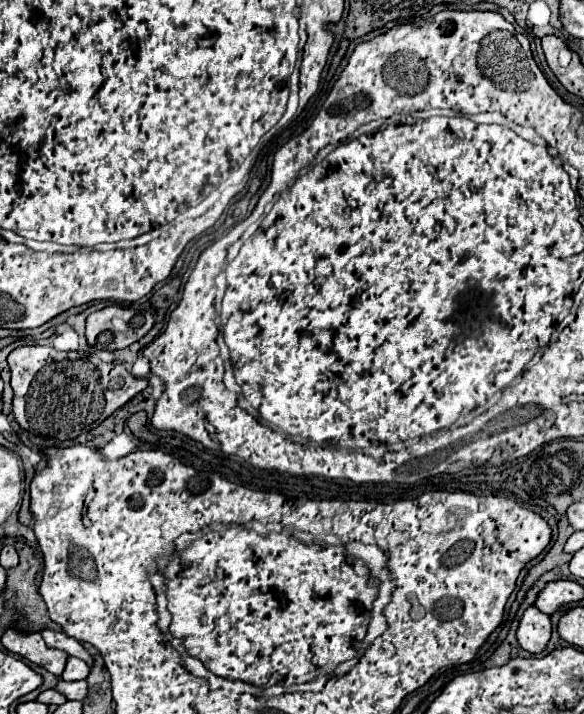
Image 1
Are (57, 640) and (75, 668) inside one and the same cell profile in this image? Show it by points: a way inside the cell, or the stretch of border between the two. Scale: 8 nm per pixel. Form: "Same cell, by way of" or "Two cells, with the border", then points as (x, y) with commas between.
Two cells, with the border (67, 656), (78, 657), (78, 659), (82, 659), (82, 661), (85, 661), (90, 666)

